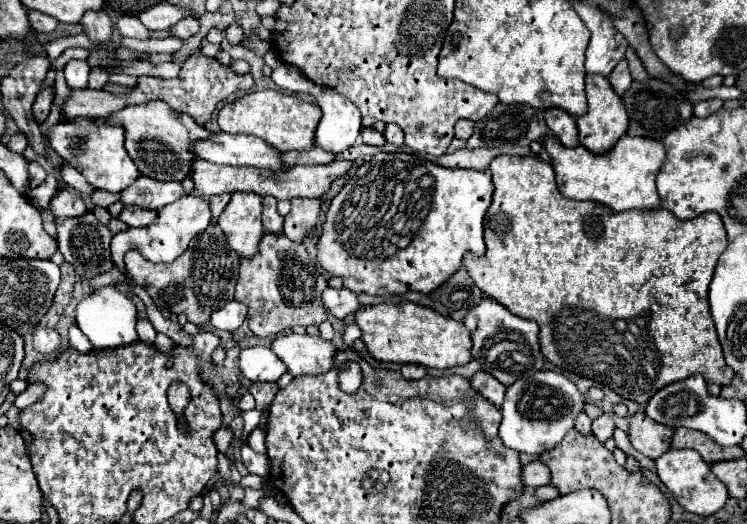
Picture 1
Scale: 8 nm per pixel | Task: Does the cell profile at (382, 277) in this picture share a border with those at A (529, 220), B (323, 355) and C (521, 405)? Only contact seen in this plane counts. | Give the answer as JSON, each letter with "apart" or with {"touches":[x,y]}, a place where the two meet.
{"A":{"touches":[483,225]},"B":"apart","C":"apart"}

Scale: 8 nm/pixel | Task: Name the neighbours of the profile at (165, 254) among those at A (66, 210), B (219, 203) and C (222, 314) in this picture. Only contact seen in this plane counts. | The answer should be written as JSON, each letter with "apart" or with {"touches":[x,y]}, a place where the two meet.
{"A":"apart","B":{"touches":[210,210]},"C":"apart"}

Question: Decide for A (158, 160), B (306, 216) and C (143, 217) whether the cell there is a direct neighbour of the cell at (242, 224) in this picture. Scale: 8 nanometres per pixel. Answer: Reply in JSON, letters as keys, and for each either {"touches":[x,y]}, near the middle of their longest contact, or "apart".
{"A":"apart","B":"apart","C":"apart"}

